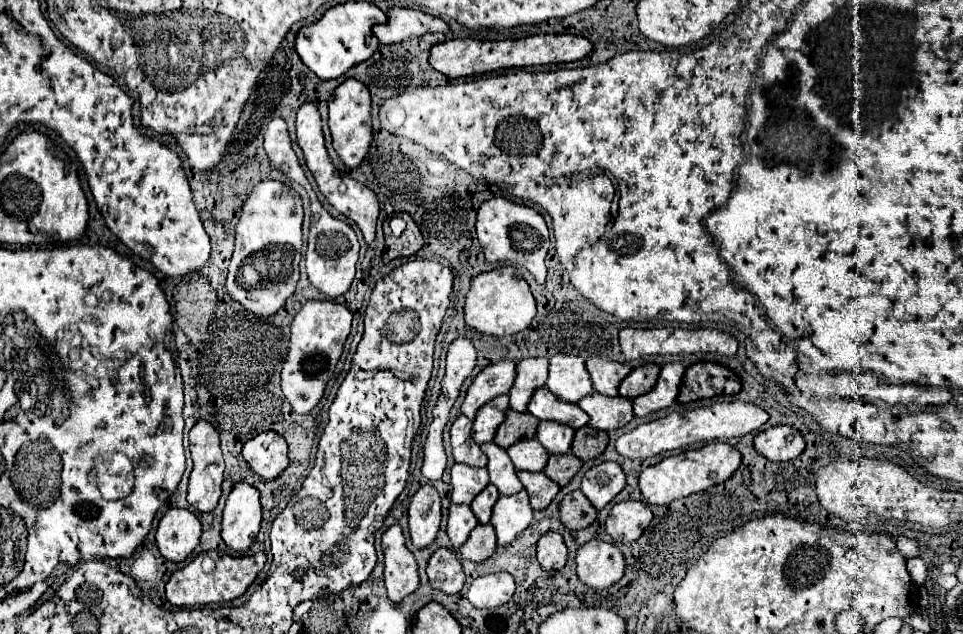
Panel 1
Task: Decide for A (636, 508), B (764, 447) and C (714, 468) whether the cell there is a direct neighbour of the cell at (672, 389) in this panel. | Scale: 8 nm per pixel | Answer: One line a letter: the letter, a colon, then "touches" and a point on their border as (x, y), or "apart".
A: apart
B: apart
C: apart

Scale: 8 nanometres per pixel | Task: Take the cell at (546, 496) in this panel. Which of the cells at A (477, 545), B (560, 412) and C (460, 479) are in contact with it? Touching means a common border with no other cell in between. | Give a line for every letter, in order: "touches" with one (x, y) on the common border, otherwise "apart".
A: apart
B: apart
C: apart

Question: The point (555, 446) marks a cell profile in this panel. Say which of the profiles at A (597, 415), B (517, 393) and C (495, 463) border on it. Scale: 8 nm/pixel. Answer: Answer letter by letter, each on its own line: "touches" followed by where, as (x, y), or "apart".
A: apart
B: apart
C: apart

